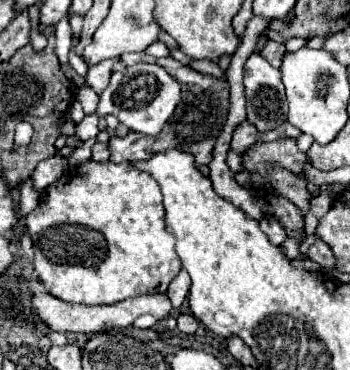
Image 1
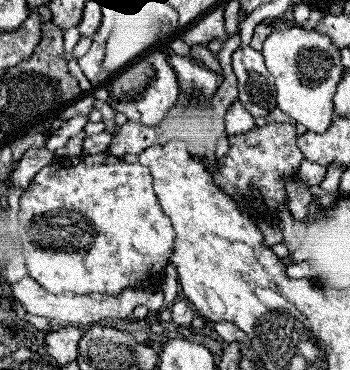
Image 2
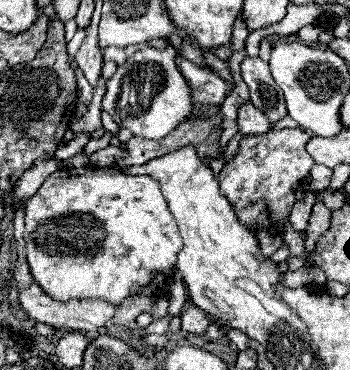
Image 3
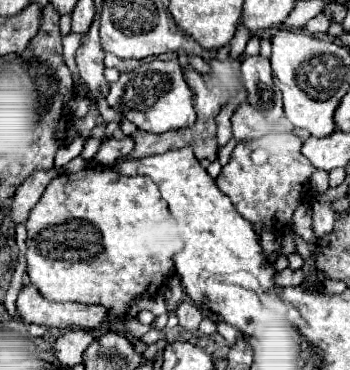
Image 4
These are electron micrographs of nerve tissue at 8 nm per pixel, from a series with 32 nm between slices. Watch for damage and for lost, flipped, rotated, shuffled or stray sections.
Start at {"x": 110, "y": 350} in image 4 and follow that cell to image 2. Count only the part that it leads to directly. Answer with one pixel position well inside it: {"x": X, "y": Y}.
{"x": 109, "y": 357}

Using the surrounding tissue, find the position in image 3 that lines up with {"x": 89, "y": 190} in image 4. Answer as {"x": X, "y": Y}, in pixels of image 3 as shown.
{"x": 88, "y": 186}

